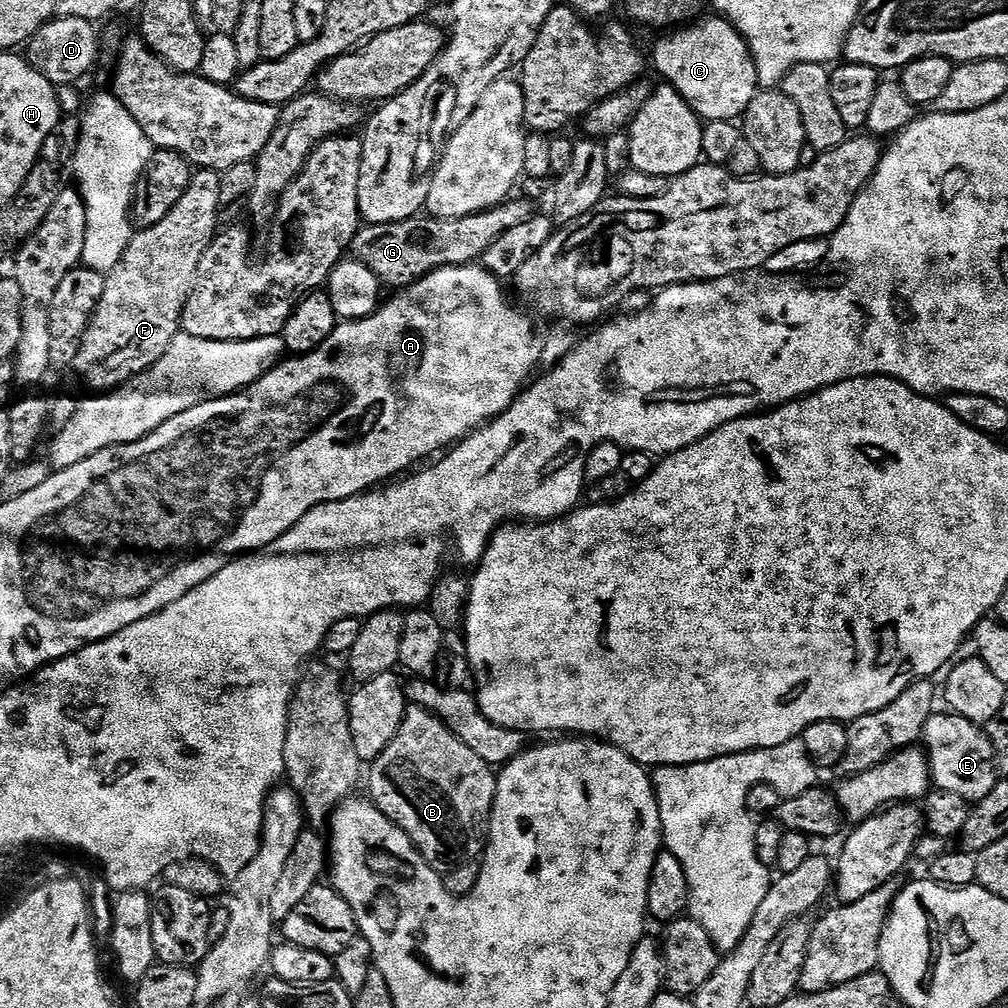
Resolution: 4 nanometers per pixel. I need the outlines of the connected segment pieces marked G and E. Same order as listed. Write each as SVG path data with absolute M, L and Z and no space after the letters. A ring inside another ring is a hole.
M509 198L497 208L487 208L473 216L438 220L413 218L385 224L365 223L352 239L351 255L360 260L380 279L385 289L403 290L416 284L424 276L439 268L457 268L463 264L476 264L506 234L506 230L530 222L534 208L528 200Z
M951 710L937 711L930 722L926 722L922 747L928 758L932 783L937 788L951 790L953 794L975 802L986 798L998 783L996 751L987 731Z

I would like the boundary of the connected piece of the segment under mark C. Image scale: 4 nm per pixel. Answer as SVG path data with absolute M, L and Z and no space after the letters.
M701 18L687 26L677 27L669 31L650 52L650 64L656 67L656 72L661 76L663 83L674 89L691 106L701 121L710 120L736 120L743 117L751 104L751 100L758 93L760 83L756 73L756 63L748 49L748 43L742 38L739 30L727 18L708 20Z

